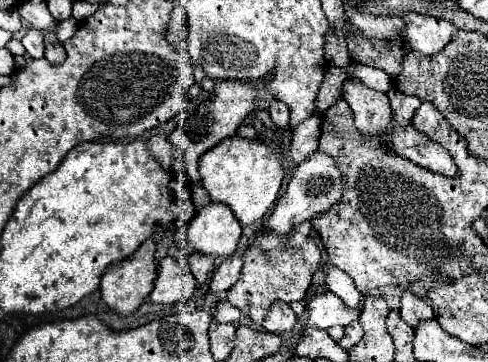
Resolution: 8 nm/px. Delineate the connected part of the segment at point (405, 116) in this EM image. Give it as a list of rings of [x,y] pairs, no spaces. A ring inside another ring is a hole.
[[[395,88],[390,90],[387,95],[389,95],[391,112],[395,114],[393,124],[395,126],[407,126],[422,101],[416,96],[403,94],[399,90],[395,90]]]

